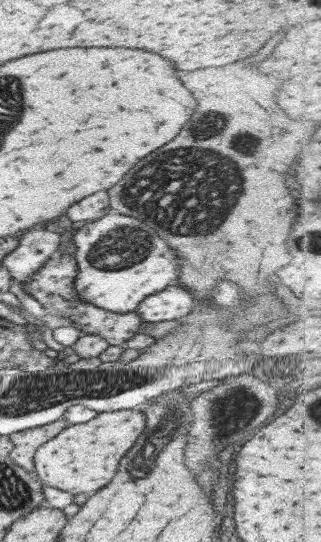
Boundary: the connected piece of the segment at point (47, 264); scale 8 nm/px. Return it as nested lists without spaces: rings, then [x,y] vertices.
[[[68,230],[60,233],[60,242],[54,255],[44,260],[42,266],[38,266],[38,270],[30,276],[29,284],[25,287],[26,294],[37,300],[43,310],[52,315],[69,318],[78,324],[78,330],[82,330],[81,334],[97,334],[104,338],[104,341],[112,346],[124,346],[126,340],[134,334],[138,333],[137,329],[141,324],[140,316],[135,310],[125,312],[124,314],[114,314],[106,312],[101,308],[96,308],[92,304],[84,304],[77,299],[72,284],[76,277],[76,262],[72,258],[72,234],[76,230]]]

